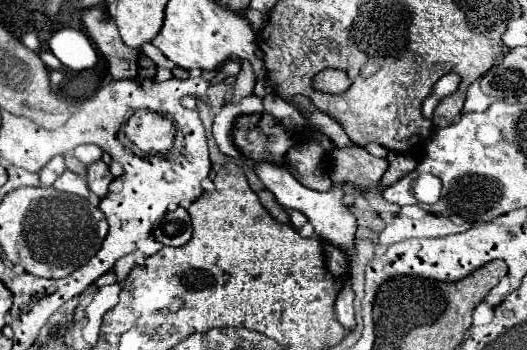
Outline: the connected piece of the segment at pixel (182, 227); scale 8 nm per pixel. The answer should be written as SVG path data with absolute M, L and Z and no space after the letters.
M176 208L164 216L154 236L164 246L184 246L192 238L190 214L186 208Z

